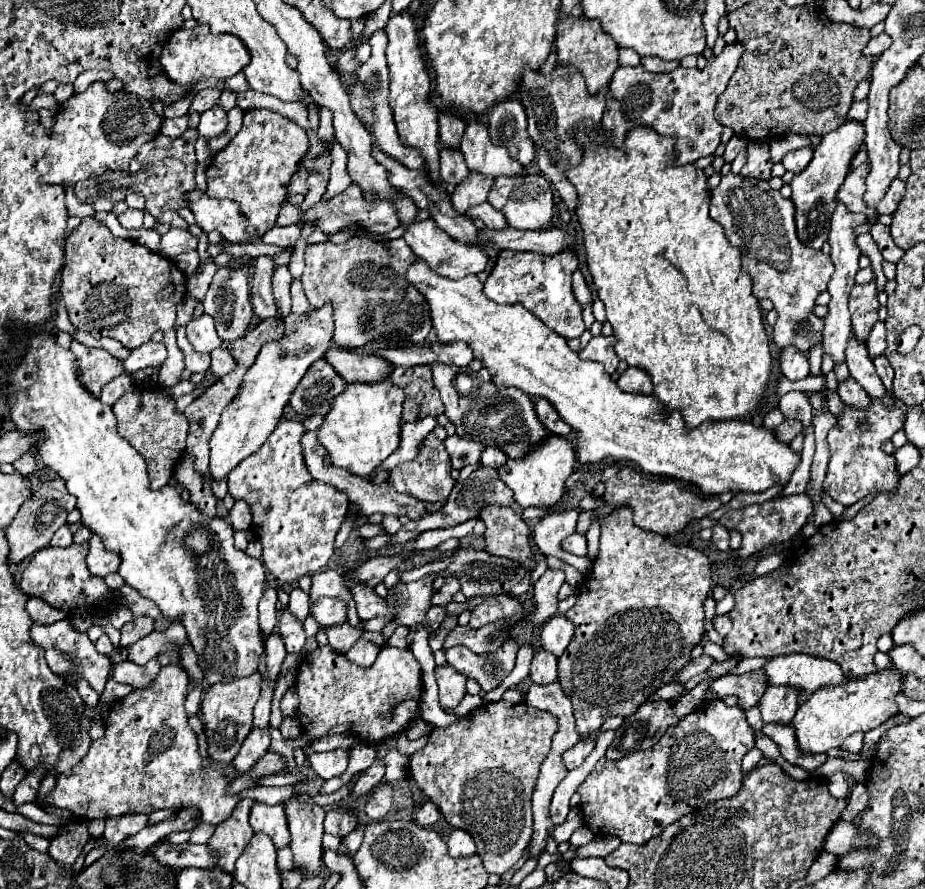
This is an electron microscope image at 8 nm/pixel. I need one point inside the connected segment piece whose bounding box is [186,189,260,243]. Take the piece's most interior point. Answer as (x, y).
(221, 214)

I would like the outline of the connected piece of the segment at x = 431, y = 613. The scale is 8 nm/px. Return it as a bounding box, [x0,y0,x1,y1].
[424,605,446,632]

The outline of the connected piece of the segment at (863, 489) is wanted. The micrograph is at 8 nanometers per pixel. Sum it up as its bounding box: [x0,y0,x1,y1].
[824,399,906,505]

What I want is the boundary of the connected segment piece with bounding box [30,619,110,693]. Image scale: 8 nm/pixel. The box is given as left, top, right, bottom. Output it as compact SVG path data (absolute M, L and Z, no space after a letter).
M62 619L58 623L52 623L52 625L38 625L34 623L30 627L30 635L32 635L32 641L40 647L44 647L46 651L46 661L48 661L48 667L60 675L60 667L66 667L66 673L64 677L70 677L70 675L82 675L90 687L96 691L96 693L102 693L104 691L104 685L108 681L108 673L110 673L110 659L100 655L96 649L94 649L94 643L88 639L86 633L80 633L76 631L68 619Z

